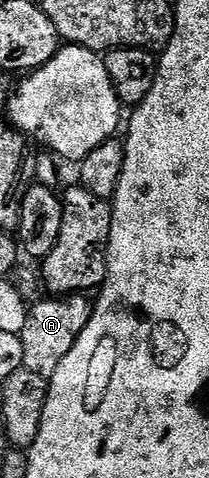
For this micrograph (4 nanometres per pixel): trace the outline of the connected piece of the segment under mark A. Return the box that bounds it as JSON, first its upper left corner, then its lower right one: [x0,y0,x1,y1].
[21,293,92,379]

